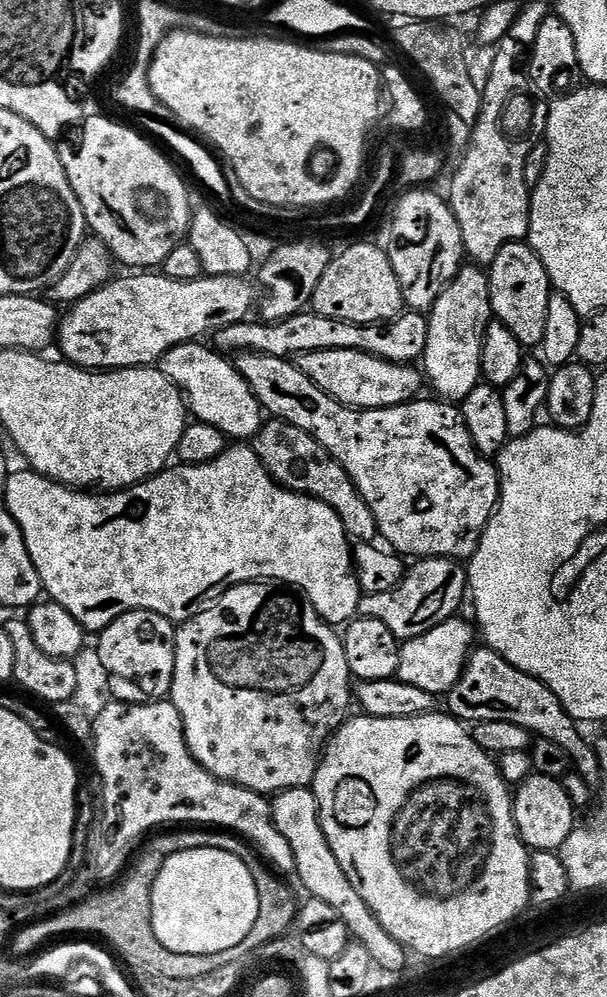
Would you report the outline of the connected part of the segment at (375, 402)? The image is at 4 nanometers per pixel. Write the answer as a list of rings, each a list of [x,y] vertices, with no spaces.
[[[322,350],[321,352],[306,352],[299,357],[298,367],[310,382],[314,382],[326,394],[330,394],[347,408],[393,408],[396,404],[407,404],[417,395],[422,384],[422,372],[419,367],[411,364],[391,364],[377,356],[371,356],[358,350]]]

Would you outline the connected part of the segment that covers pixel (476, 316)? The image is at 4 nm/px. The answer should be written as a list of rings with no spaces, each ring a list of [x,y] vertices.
[[[480,266],[461,267],[450,286],[434,302],[432,311],[427,313],[428,337],[422,357],[422,372],[432,383],[437,397],[444,402],[462,402],[481,383],[480,359],[482,342],[489,324],[494,317],[490,302],[488,273]]]

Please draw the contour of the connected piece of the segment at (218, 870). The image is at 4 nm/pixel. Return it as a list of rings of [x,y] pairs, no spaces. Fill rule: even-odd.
[[[191,848],[174,854],[168,857],[158,874],[158,882],[154,882],[152,887],[154,934],[158,942],[174,954],[222,954],[222,950],[234,950],[234,946],[254,930],[254,922],[258,919],[258,886],[254,886],[254,878],[250,870],[246,870],[246,862],[242,862],[242,858],[234,858],[234,854],[226,850]]]

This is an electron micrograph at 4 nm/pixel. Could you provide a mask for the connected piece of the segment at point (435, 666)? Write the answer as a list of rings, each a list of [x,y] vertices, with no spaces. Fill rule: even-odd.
[[[460,619],[447,620],[418,638],[403,641],[400,645],[400,665],[396,671],[398,679],[410,686],[418,686],[418,690],[426,690],[437,698],[447,694],[464,673],[464,667],[467,666],[468,658],[477,643],[475,640],[478,640],[477,629]]]

